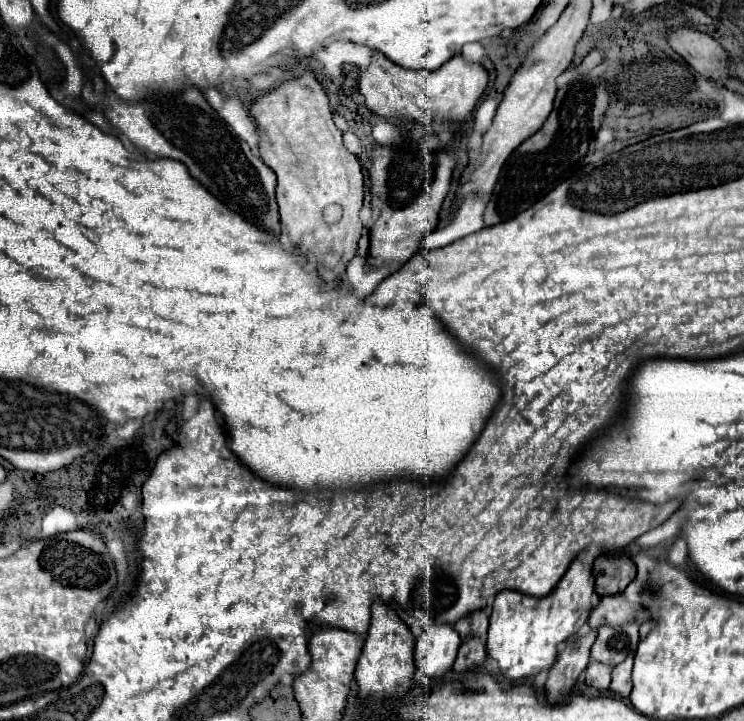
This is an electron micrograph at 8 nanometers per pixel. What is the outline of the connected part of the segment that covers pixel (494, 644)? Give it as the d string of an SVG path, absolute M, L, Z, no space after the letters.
M579 558L573 560L557 588L545 598L533 598L521 592L503 590L495 596L491 606L487 654L497 660L499 672L509 680L531 678L541 670L549 670L559 654L557 644L565 642L581 628L581 624L589 618L593 606L593 574L581 564Z

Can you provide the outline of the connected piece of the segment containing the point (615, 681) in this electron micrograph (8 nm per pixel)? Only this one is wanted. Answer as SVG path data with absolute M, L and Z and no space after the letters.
M629 656L625 662L621 662L619 666L613 668L611 684L609 684L611 692L621 694L623 698L629 696L629 692L631 692L631 668L633 668L633 656Z

